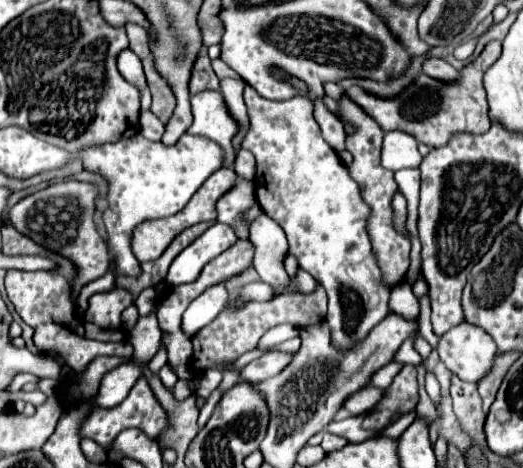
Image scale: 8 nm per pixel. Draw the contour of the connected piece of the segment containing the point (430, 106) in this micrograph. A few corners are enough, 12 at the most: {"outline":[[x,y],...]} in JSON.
{"outline":[[489,42],[459,80],[419,74],[395,98],[347,90],[379,126],[431,148],[491,122],[483,74],[501,54]]}

